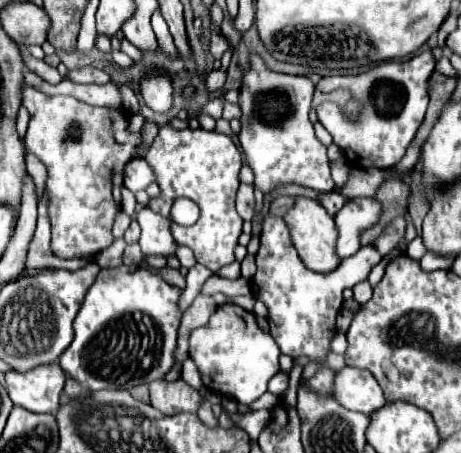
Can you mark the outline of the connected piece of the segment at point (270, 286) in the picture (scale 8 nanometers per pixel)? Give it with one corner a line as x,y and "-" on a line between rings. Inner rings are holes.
268,212
262,224
260,250
256,254
258,272
252,278
252,294
268,306
270,334
274,336
282,354
292,358
308,356
312,362
324,360
336,332
336,316
344,302
342,290
354,288
358,282
366,280
370,270
380,260
382,256
374,246
362,246
354,256
342,260
334,272
312,272
302,264
294,244
290,242
290,232
284,218

